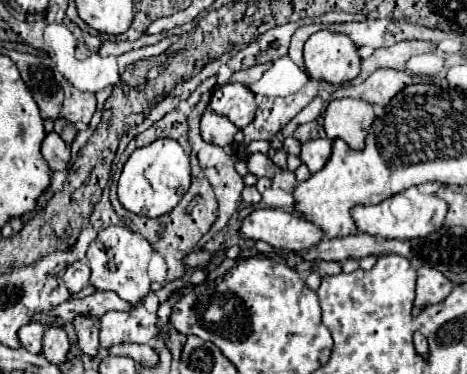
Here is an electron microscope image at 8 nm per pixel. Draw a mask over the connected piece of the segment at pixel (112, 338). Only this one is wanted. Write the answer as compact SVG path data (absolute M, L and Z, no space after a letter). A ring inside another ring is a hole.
M134 307L132 311L108 311L100 319L100 347L110 349L120 343L148 344L162 348L164 342L157 339L158 315L146 311L146 307Z

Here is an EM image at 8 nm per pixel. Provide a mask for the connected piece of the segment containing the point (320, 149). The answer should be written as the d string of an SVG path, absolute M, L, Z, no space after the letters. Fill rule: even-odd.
M324 137L324 139L316 139L316 141L306 141L302 145L300 159L304 165L308 165L310 173L316 173L326 165L330 155L332 155L332 139Z

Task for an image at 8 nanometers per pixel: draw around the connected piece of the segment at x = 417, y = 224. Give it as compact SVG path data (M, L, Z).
M410 187L402 193L392 195L390 199L378 203L378 205L358 205L352 209L352 219L358 227L360 233L368 233L372 237L382 237L382 239L400 239L400 241L410 241L418 237L430 235L434 229L438 229L444 221L444 215L448 211L448 205L436 197L436 195L424 195L416 187Z

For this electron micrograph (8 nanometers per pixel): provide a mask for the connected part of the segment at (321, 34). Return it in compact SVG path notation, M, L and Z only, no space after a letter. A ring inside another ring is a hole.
M318 31L304 45L304 65L310 79L330 85L348 83L360 73L358 47L342 33Z

